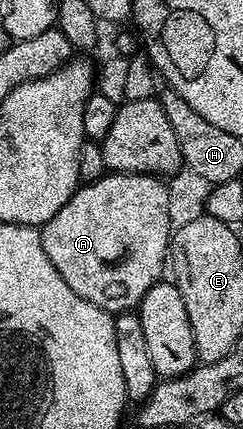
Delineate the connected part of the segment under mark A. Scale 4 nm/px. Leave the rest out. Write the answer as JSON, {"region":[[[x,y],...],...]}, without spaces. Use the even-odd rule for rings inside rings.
{"region":[[[107,172],[100,179],[79,184],[68,203],[41,226],[44,255],[48,255],[52,267],[60,271],[64,283],[68,283],[80,299],[96,303],[96,307],[111,315],[137,310],[147,291],[163,276],[172,230],[168,213],[169,188],[161,179],[153,172]]]}

